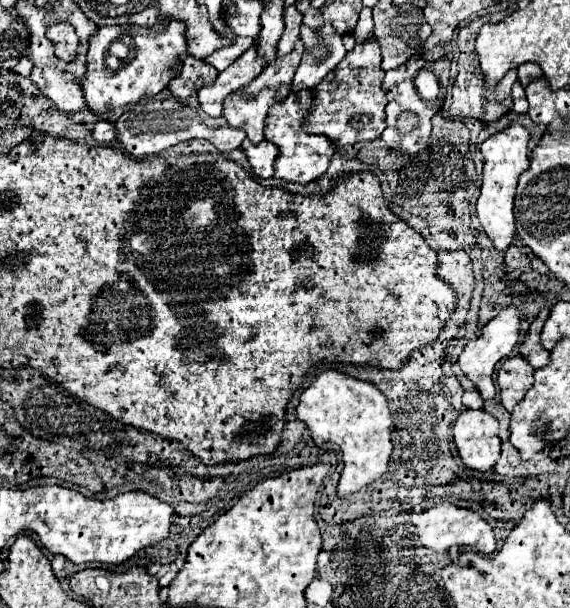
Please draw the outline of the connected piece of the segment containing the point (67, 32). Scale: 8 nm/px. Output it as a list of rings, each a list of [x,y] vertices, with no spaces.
[[[55,24],[47,30],[47,38],[51,38],[55,42],[55,54],[61,60],[73,60],[75,58],[75,50],[79,44],[79,38],[75,34],[75,30],[69,24]]]

